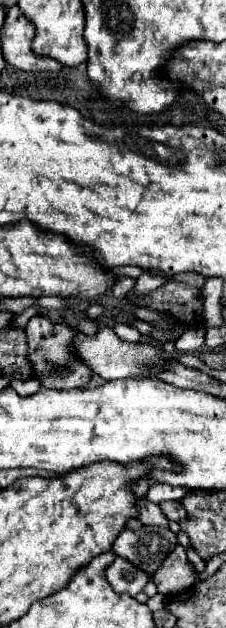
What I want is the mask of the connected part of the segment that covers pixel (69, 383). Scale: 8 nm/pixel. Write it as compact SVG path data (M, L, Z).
M36 315L28 321L24 331L28 335L28 351L30 351L30 361L34 365L34 377L38 377L44 387L74 389L90 383L92 373L88 371L88 367L84 367L82 363L76 363L76 359L68 359L68 339L72 339L72 329L68 325L52 323L44 315Z

